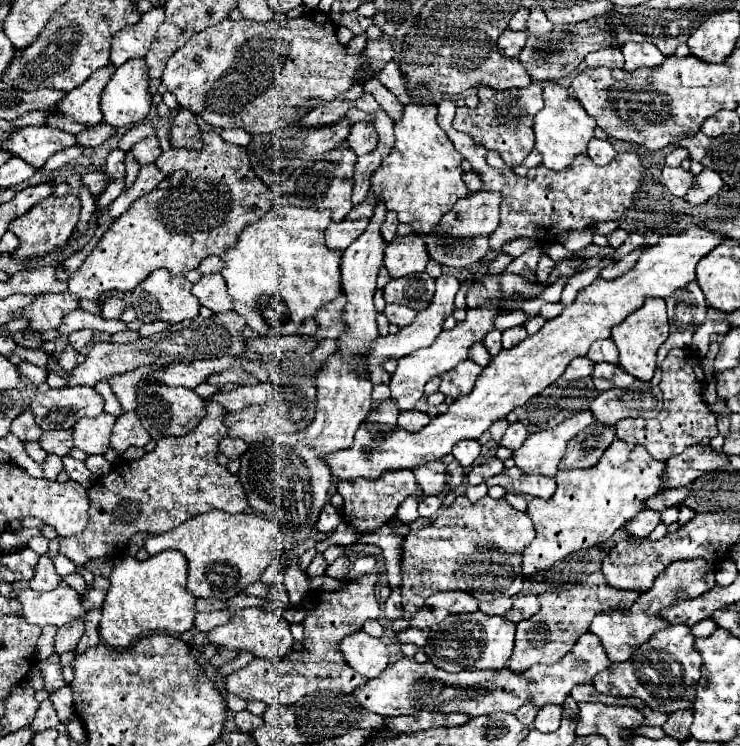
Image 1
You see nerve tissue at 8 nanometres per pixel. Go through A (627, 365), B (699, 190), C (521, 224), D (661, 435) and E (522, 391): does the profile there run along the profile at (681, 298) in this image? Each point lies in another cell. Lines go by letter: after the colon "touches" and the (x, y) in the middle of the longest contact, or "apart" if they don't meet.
A: touches (668, 325)
B: apart
C: apart
D: touches (676, 347)
E: touches (679, 288)

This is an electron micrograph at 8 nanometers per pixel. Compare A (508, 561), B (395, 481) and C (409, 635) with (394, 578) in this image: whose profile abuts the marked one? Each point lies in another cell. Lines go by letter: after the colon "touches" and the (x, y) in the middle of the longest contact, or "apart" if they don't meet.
A: touches (400, 564)
B: touches (373, 529)
C: apart

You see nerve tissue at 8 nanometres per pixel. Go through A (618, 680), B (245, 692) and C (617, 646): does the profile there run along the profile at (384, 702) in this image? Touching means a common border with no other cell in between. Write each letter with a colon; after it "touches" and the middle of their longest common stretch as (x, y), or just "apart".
A: touches (601, 671)
B: touches (360, 687)
C: touches (600, 645)

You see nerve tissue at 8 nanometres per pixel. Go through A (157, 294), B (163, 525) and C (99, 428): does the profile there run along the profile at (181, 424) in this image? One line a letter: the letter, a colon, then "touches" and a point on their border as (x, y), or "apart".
A: apart
B: touches (192, 429)
C: apart

